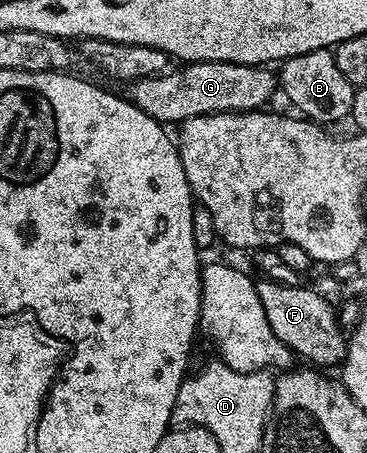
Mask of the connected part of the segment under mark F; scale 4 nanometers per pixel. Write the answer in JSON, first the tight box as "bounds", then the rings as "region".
{"bounds":[255,278,349,366],"region":[[[265,278],[257,279],[255,285],[270,328],[297,357],[305,356],[308,359],[305,361],[316,366],[336,366],[347,358],[349,337],[338,319],[337,309],[332,309],[326,297],[319,296],[312,288],[279,284]]]}

